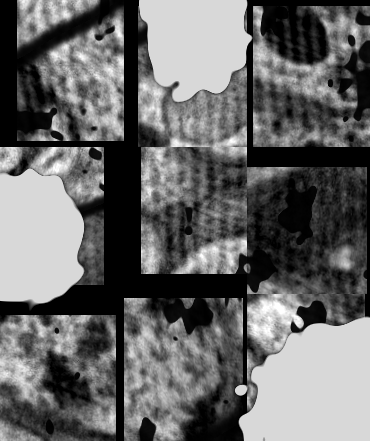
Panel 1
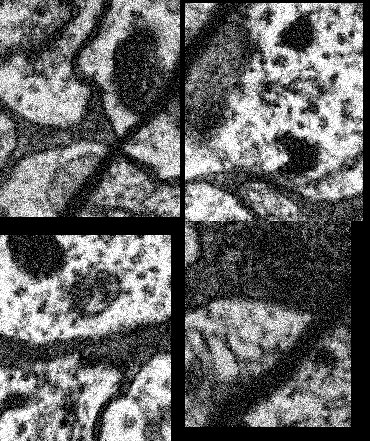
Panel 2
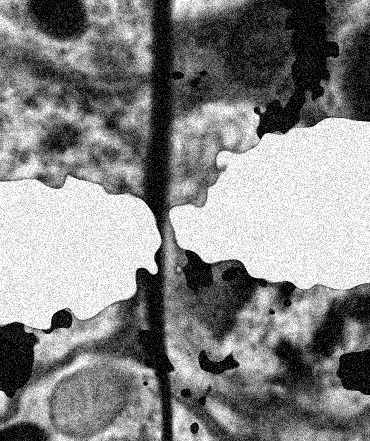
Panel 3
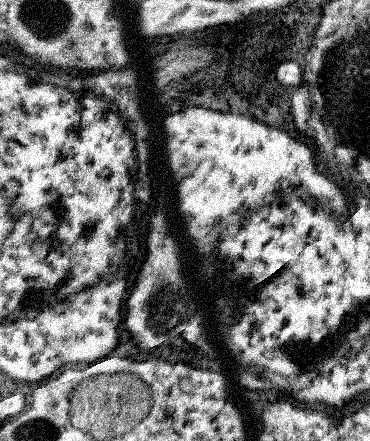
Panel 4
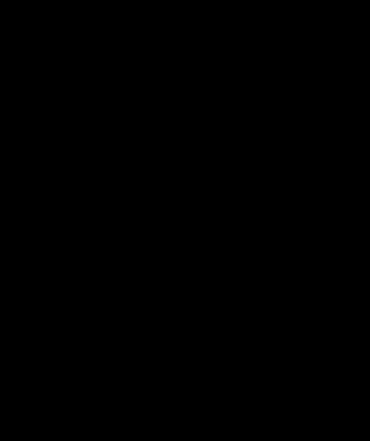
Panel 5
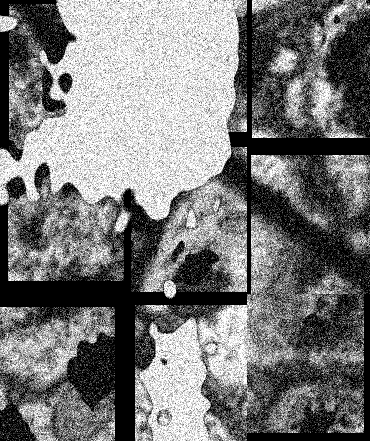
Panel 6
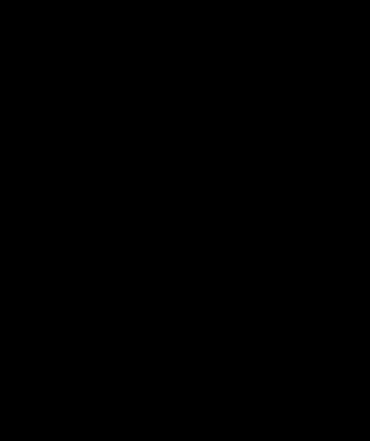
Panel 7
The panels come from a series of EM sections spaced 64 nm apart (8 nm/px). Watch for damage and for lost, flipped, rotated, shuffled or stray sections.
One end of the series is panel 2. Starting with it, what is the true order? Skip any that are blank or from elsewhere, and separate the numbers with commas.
2, 1, 3, 4, 6

